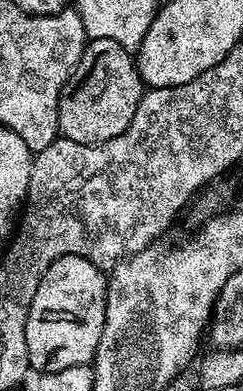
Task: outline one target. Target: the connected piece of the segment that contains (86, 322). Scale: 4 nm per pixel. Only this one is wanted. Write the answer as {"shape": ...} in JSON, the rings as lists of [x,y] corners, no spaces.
{"shape":[[[71,254],[60,256],[44,272],[26,321],[28,360],[35,371],[47,374],[93,363],[100,332],[104,332],[107,281],[107,275],[92,260]]]}

